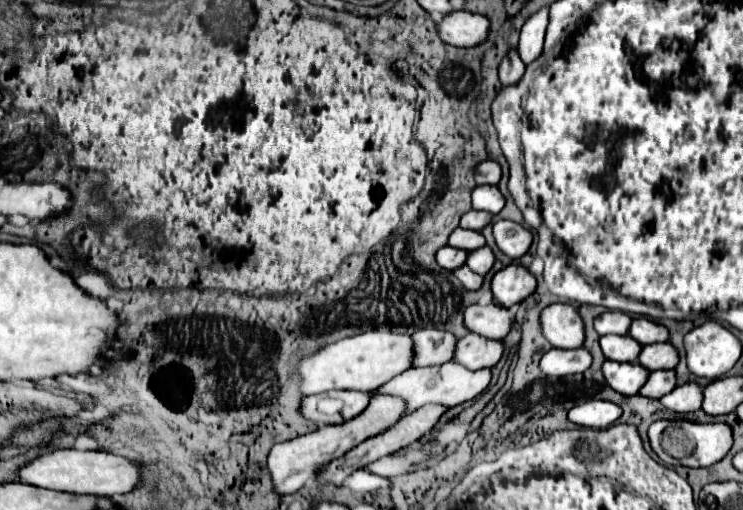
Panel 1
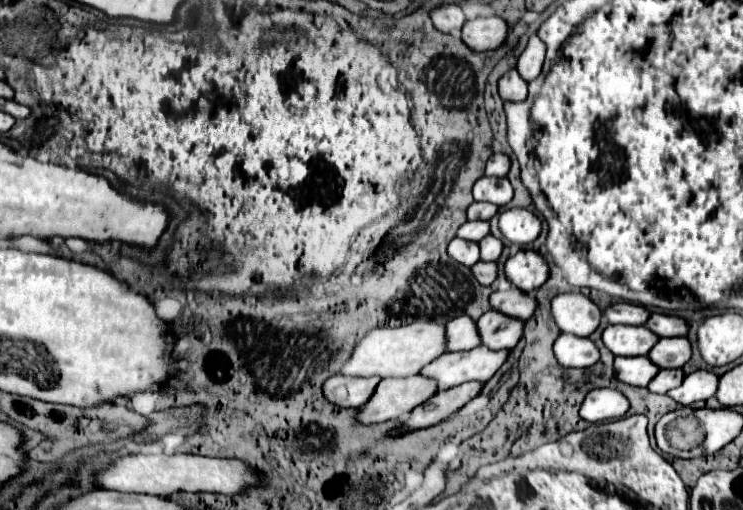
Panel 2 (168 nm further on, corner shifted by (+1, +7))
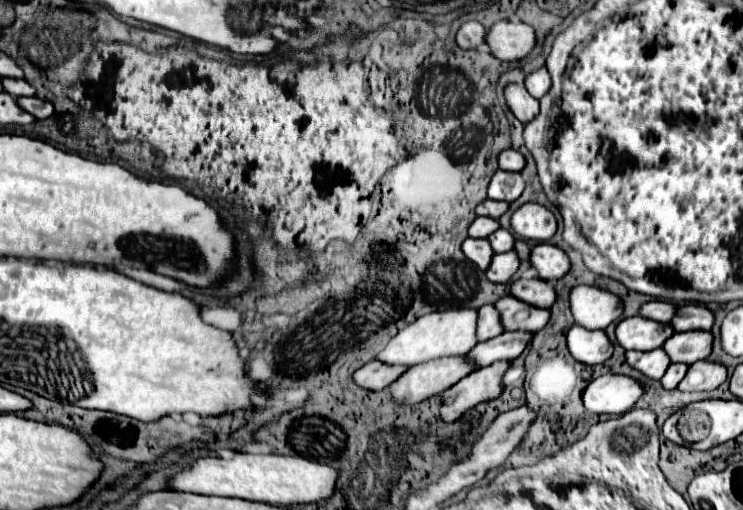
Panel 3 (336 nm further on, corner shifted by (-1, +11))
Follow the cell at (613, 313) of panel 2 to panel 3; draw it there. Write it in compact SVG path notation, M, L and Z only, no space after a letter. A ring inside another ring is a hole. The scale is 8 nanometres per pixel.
M649 301L641 307L639 315L643 317L649 317L653 321L659 321L659 323L669 323L673 317L675 317L675 311L677 311L677 305L675 303L669 303L669 301Z

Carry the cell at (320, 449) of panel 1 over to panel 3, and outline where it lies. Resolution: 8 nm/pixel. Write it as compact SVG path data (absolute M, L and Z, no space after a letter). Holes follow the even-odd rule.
M465 355L439 357L419 365L413 365L395 385L391 385L391 395L395 401L419 403L433 395L439 395L453 387L457 381L473 373L477 367Z

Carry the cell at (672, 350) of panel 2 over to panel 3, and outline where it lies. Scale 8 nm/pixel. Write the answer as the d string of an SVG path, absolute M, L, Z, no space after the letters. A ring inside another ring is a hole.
M685 331L673 333L663 345L665 353L673 363L693 365L695 361L703 361L711 355L713 335L711 331Z

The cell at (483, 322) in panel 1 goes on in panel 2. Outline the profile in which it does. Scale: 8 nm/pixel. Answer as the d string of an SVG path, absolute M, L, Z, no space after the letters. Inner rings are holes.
M507 289L507 291L491 293L489 303L491 303L493 311L499 311L507 317L515 317L521 321L529 319L533 315L533 309L535 309L533 297L527 293L521 293L519 289Z

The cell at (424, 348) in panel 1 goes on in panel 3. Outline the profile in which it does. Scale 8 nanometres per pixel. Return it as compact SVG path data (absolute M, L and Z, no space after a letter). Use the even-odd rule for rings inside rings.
M483 305L479 309L479 339L487 341L501 333L505 333L505 329L503 329L499 311L495 309L495 305Z

